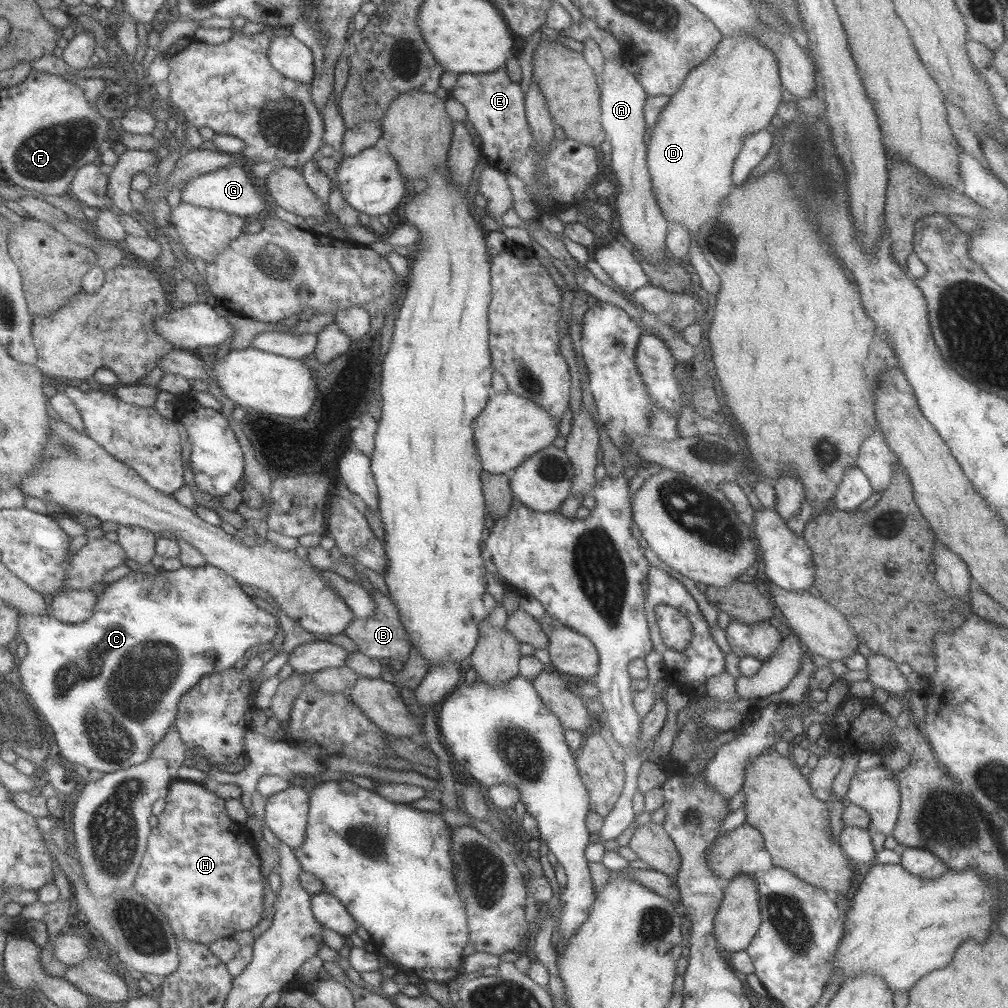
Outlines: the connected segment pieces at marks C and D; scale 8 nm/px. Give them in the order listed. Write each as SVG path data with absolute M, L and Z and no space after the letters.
M209 563L200 567L182 565L176 571L163 569L156 575L135 570L130 571L122 579L107 584L99 595L99 601L97 601L92 617L83 622L69 624L51 614L22 615L19 639L26 643L27 655L20 660L19 675L23 678L25 691L34 701L38 712L41 712L40 715L46 721L50 731L53 732L60 754L74 765L83 766L89 771L97 770L104 773L128 770L131 769L131 766L151 759L158 742L161 742L174 726L184 694L191 692L193 686L197 686L203 677L232 669L251 646L269 642L279 632L277 615L258 608L251 600L252 596L245 594L239 584L240 582L233 575L227 574L224 570Z
M723 36L717 48L687 73L647 133L647 167L652 193L668 225L679 225L689 231L691 246L687 258L699 277L699 284L707 293L717 292L719 278L703 254L697 250L695 233L701 225L717 217L720 204L726 201L726 196L738 190L739 185L732 179L732 166L743 146L744 138L763 128L770 129L770 118L775 114L781 98L782 84L777 70L778 64L770 50L754 36Z

